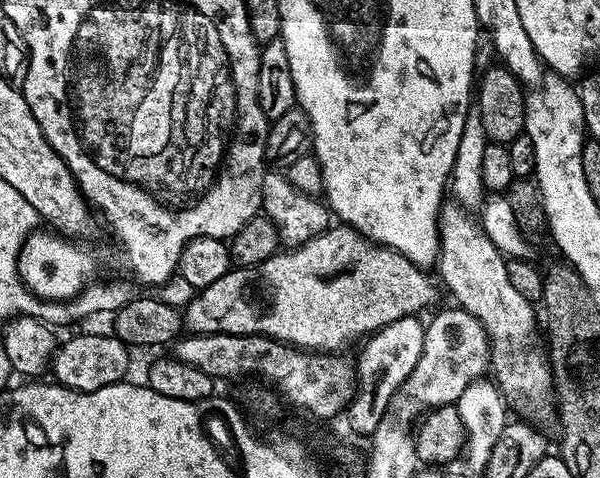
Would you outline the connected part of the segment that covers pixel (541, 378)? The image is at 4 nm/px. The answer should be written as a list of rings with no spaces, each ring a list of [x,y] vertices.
[[[447,200],[443,203],[443,208],[439,212],[439,257],[437,259],[437,271],[443,277],[443,282],[447,285],[447,290],[451,294],[455,294],[455,298],[458,305],[465,311],[474,316],[476,320],[485,328],[488,340],[491,341],[491,365],[490,369],[495,370],[493,375],[494,381],[498,385],[498,389],[505,399],[506,405],[510,407],[512,411],[516,410],[520,419],[526,420],[532,424],[543,424],[549,419],[549,406],[553,403],[553,379],[551,377],[551,364],[546,353],[543,354],[539,351],[537,345],[535,345],[535,310],[536,307],[529,300],[525,300],[525,296],[521,296],[521,292],[516,292],[513,289],[513,283],[509,281],[509,272],[507,271],[508,259],[500,252],[496,246],[494,246],[489,240],[489,236],[484,232],[482,225],[478,221],[475,222],[471,219],[472,215],[468,213],[458,202],[454,200]]]

